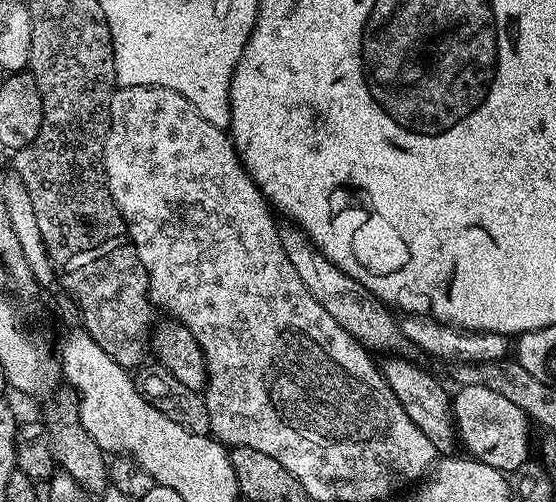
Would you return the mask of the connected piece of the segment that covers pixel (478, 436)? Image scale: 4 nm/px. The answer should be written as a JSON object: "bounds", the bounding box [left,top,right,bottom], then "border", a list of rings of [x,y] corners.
{"bounds":[452,384,532,474],"border":[[[463,384],[452,396],[454,409],[454,431],[457,439],[464,447],[465,455],[484,462],[484,466],[492,466],[504,474],[516,470],[516,466],[531,459],[530,428],[532,421],[526,416],[516,402],[508,402],[508,398],[488,390],[488,386],[472,386]]]}

